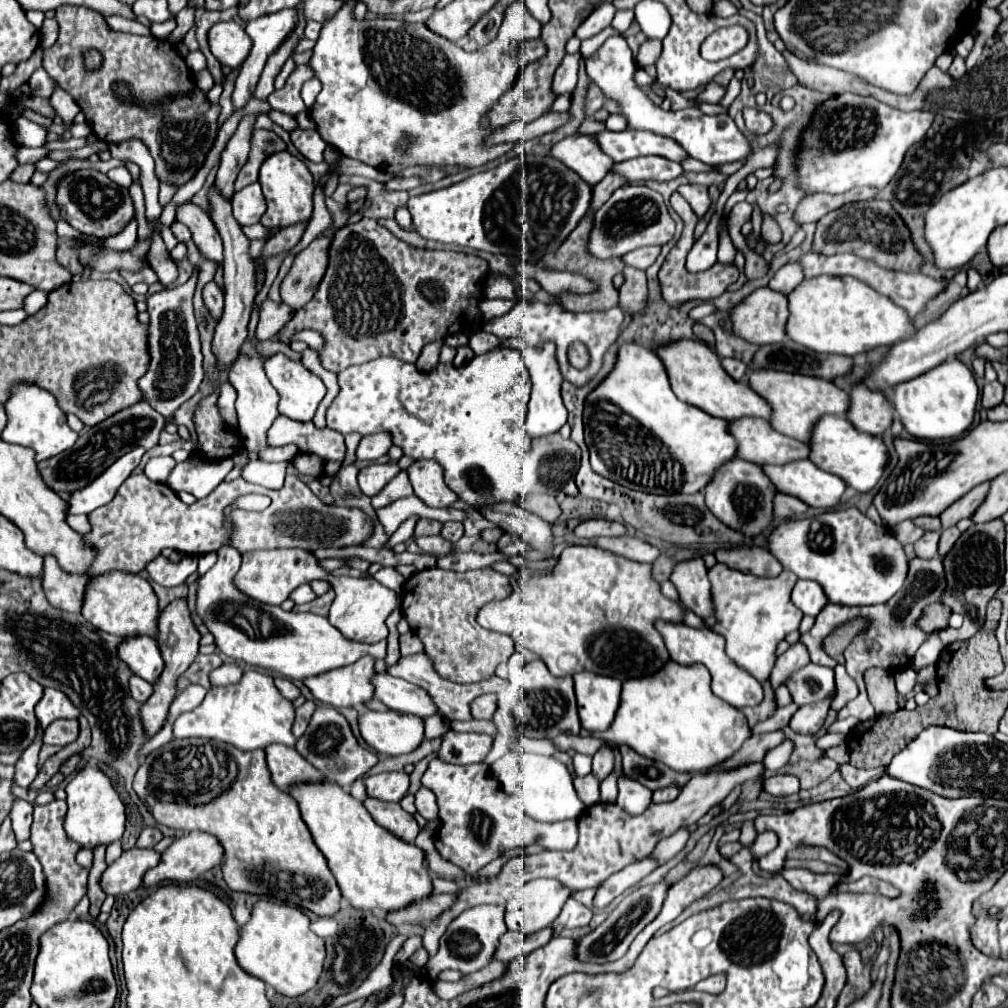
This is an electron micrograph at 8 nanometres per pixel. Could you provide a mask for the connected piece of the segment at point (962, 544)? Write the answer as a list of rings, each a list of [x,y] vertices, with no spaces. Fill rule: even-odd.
[[[994,519],[988,523],[972,525],[954,545],[946,557],[942,557],[946,569],[946,593],[942,595],[942,603],[956,609],[964,617],[964,625],[959,629],[947,627],[939,636],[945,646],[955,641],[967,641],[984,625],[986,605],[1002,585],[1002,565],[1004,561],[1004,521]]]

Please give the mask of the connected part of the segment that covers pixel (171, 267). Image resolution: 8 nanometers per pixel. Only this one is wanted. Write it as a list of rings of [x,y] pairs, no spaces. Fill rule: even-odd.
[[[158,229],[152,233],[152,243],[150,243],[150,251],[146,255],[146,261],[148,261],[148,267],[156,273],[158,281],[162,281],[164,285],[170,285],[178,277],[176,263],[170,259],[168,249],[166,249]]]

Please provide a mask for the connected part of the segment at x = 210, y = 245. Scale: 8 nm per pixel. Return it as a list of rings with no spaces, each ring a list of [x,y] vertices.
[[[184,203],[176,211],[176,219],[192,231],[192,241],[198,251],[216,265],[222,265],[222,239],[208,213],[192,203]]]

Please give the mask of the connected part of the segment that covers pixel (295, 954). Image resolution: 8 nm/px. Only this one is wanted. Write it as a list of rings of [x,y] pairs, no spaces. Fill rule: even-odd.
[[[258,901],[254,905],[252,917],[242,927],[240,941],[236,945],[238,965],[246,973],[252,973],[266,985],[274,987],[274,991],[284,997],[300,997],[314,989],[322,973],[324,957],[324,939],[312,933],[310,919],[296,907],[272,901]]]

